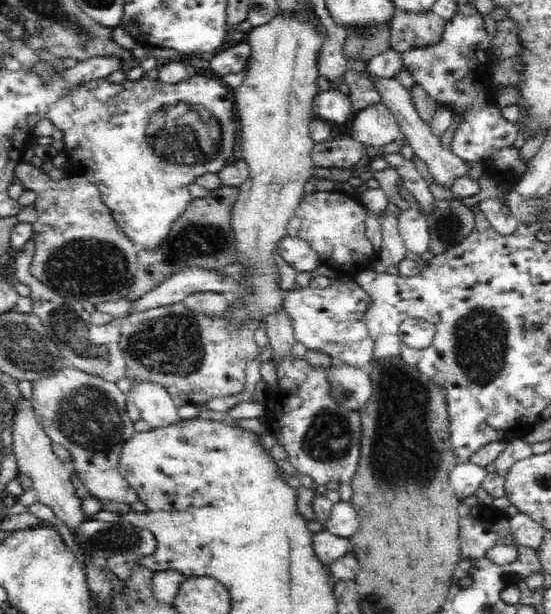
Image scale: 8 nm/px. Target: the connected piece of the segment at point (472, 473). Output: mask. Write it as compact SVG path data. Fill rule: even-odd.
M468 460L459 462L449 474L449 486L462 502L468 496L472 496L474 491L481 486L487 472L486 469Z

